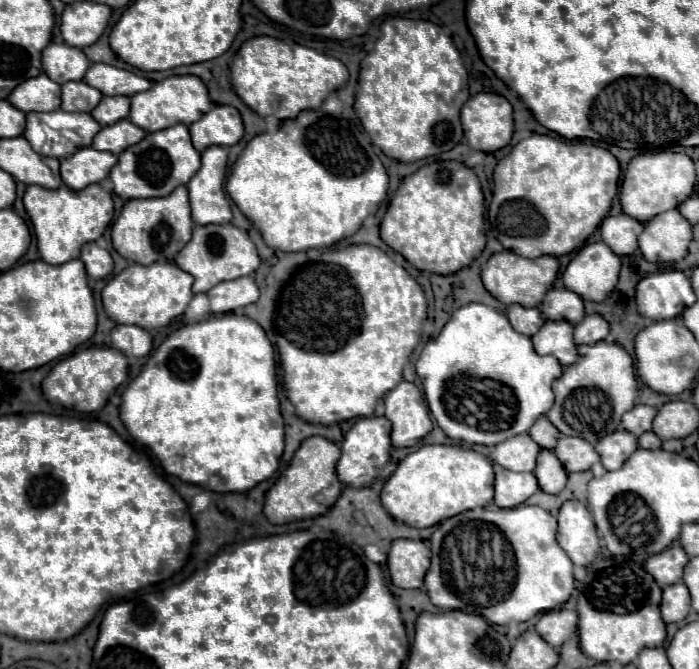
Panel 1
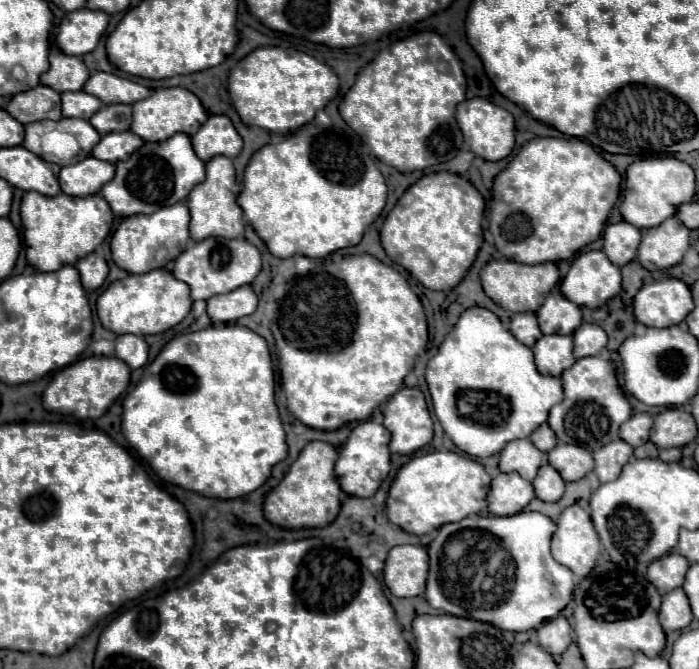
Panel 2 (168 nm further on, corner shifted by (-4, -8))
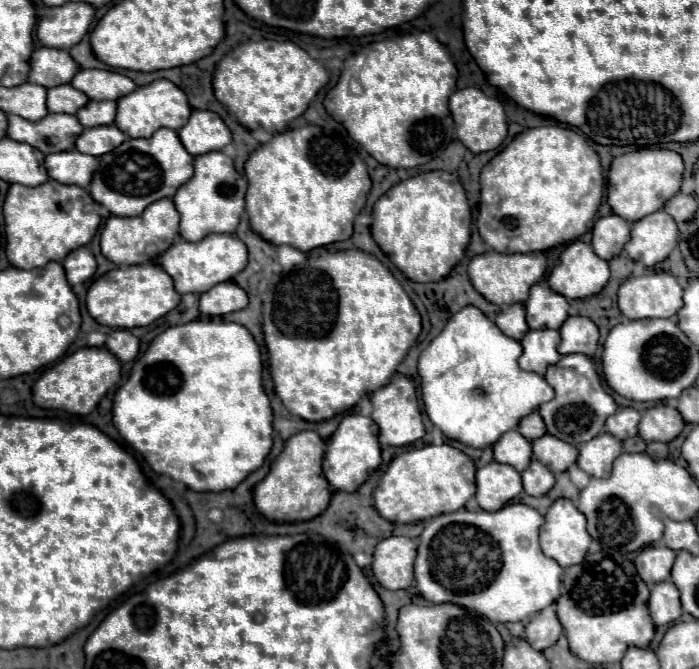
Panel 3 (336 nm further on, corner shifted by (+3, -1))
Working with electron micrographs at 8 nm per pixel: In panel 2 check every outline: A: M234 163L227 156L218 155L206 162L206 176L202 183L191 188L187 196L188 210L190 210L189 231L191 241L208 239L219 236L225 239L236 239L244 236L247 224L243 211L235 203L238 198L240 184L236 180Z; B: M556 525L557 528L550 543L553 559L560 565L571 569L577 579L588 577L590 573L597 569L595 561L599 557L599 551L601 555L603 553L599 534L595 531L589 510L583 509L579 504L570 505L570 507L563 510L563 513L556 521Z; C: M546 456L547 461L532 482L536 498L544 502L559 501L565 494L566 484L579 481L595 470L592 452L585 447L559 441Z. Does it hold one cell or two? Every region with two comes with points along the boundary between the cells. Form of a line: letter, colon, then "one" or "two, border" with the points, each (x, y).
A: one
B: one
C: two, border (546, 461), (559, 473), (566, 483)

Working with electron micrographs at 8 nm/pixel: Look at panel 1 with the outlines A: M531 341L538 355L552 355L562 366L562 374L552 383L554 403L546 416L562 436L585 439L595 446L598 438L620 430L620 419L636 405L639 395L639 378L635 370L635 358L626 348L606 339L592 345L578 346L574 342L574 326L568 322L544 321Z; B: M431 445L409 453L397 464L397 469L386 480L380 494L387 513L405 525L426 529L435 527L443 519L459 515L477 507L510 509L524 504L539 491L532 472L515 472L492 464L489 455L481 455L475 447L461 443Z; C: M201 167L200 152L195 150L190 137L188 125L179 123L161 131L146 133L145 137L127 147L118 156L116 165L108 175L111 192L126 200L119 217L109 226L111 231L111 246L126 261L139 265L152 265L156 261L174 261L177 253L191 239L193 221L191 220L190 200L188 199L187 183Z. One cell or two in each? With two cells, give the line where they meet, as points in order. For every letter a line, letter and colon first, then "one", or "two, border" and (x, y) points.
A: two, border (578, 346), (576, 348), (577, 357), (575, 361), (562, 366)
B: two, border (494, 464), (493, 484), (492, 504)
C: two, border (185, 186), (177, 186), (165, 196), (128, 198), (126, 200)

